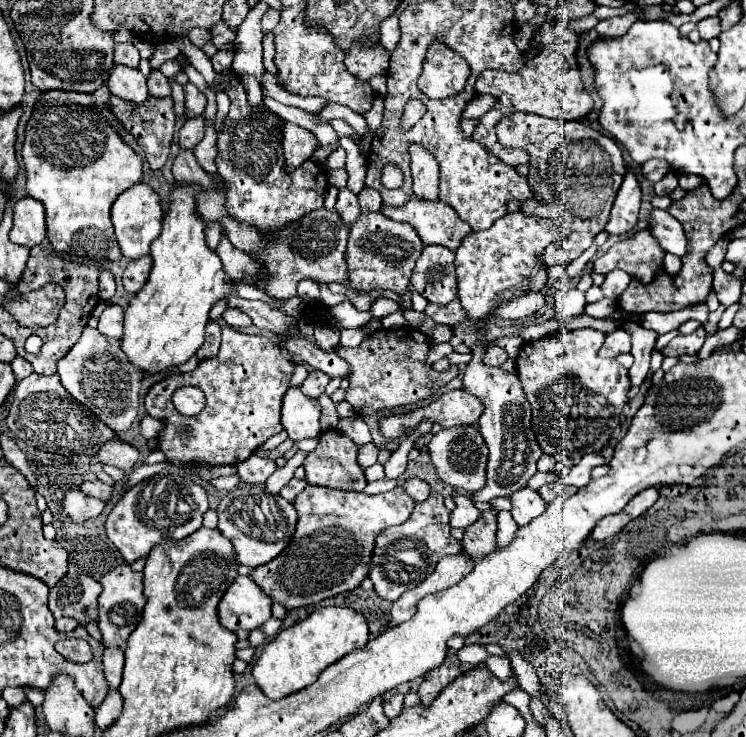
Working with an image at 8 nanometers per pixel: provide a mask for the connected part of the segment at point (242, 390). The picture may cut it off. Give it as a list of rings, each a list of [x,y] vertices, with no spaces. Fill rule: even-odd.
[[[231,327],[223,329],[223,341],[221,341],[221,349],[219,349],[217,357],[201,361],[199,367],[191,373],[171,375],[171,377],[163,379],[161,383],[153,385],[151,391],[147,393],[147,397],[145,397],[147,413],[155,419],[163,419],[163,423],[165,423],[163,431],[159,433],[159,449],[167,455],[167,459],[171,463],[183,461],[183,463],[207,463],[207,465],[237,465],[237,463],[245,461],[271,435],[277,435],[283,431],[281,401],[289,387],[291,375],[293,375],[293,361],[291,361],[289,353],[277,341],[273,341],[267,335],[247,335],[247,333],[235,331]],[[187,385],[199,387],[207,397],[205,409],[193,417],[181,415],[175,409],[175,405],[171,403],[171,395],[179,387],[187,387]],[[183,429],[187,429],[191,435],[187,435],[187,437],[181,435]]]

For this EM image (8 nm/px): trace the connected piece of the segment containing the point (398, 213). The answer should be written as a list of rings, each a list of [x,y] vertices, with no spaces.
[[[411,195],[401,207],[381,207],[381,213],[393,221],[409,223],[423,245],[443,245],[451,251],[455,251],[461,239],[471,231],[449,205],[441,201],[427,203],[427,199],[419,199],[417,195]]]

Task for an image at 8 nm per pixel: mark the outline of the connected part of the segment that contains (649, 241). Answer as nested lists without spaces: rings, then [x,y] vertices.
[[[643,229],[633,237],[611,245],[607,253],[595,259],[593,271],[607,275],[613,269],[623,269],[631,275],[631,279],[647,285],[663,269],[663,257],[665,251],[659,247],[659,243],[655,243],[651,231]]]

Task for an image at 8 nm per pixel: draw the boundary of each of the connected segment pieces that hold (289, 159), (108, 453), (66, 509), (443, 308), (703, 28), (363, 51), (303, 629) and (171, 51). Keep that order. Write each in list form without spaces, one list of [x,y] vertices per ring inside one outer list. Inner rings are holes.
[[[287,121],[283,131],[283,151],[285,151],[285,167],[289,171],[307,161],[317,147],[319,141],[311,131]]]
[[[117,439],[111,443],[105,443],[97,455],[103,465],[113,465],[113,467],[119,467],[125,471],[133,469],[133,465],[139,459],[139,451],[133,445],[117,441]]]
[[[71,487],[63,493],[63,503],[61,503],[61,511],[71,519],[71,523],[75,525],[83,525],[85,521],[97,517],[105,507],[105,501],[83,495],[81,489]]]
[[[459,299],[451,301],[449,305],[427,305],[423,309],[423,313],[433,319],[435,323],[445,323],[445,325],[455,325],[455,323],[463,323],[467,319],[465,311],[461,309],[461,303]]]
[[[709,17],[697,23],[697,29],[701,33],[701,39],[713,39],[721,33],[721,25],[719,25],[719,17]]]
[[[379,43],[375,47],[353,47],[345,55],[345,65],[359,81],[369,83],[375,75],[385,75],[389,67],[389,51]]]
[[[317,607],[307,619],[283,629],[273,641],[269,641],[253,667],[257,687],[271,699],[279,701],[291,693],[315,683],[319,673],[345,657],[353,649],[365,647],[369,641],[369,627],[363,615],[349,607]]]
[[[165,41],[156,45],[155,51],[152,57],[149,59],[149,63],[153,69],[158,67],[169,59],[175,59],[179,55],[180,50],[172,41]]]

